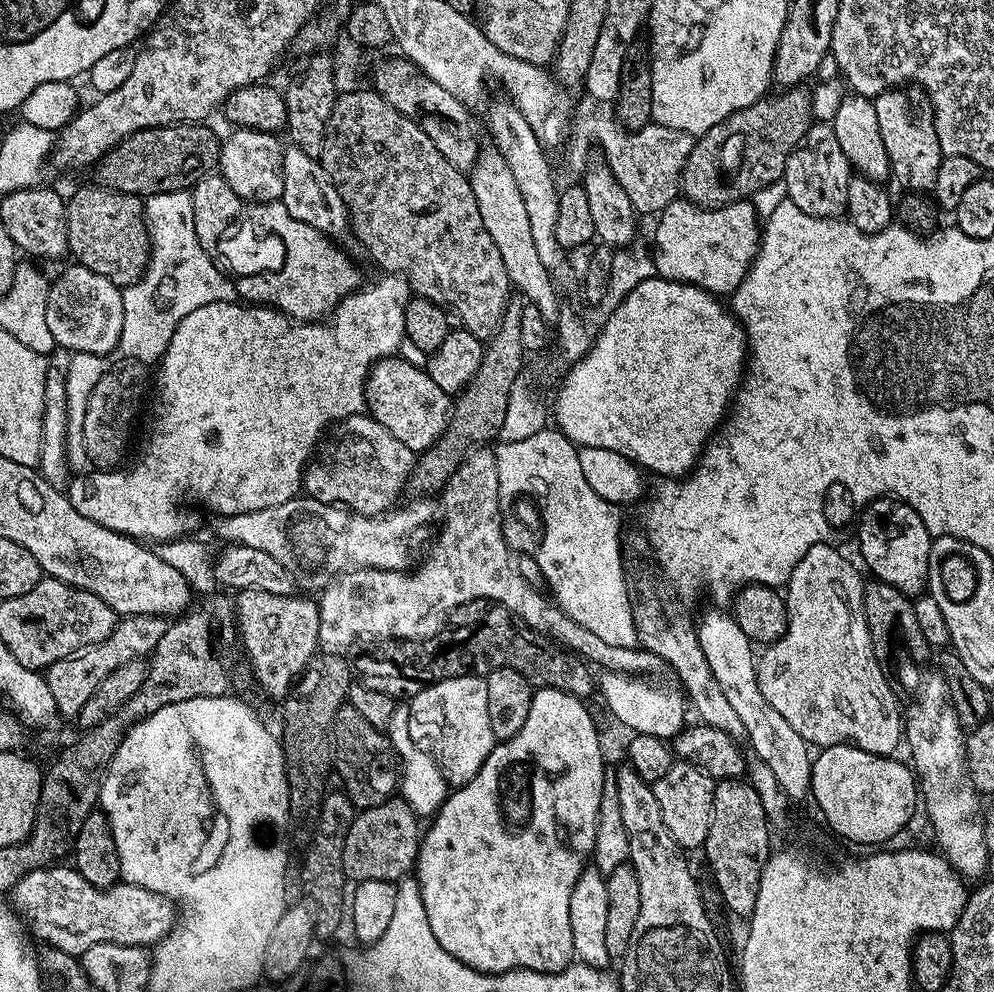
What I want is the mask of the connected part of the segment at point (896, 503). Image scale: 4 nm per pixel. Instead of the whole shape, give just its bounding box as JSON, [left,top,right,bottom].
[856,498,934,598]

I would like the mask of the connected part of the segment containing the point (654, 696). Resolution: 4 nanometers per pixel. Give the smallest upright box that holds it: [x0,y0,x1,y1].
[598,671,686,741]

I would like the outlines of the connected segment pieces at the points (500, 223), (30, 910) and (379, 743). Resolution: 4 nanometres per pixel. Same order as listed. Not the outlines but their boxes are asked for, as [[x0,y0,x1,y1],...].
[[470,147,562,321],[10,866,174,957],[334,706,400,809]]

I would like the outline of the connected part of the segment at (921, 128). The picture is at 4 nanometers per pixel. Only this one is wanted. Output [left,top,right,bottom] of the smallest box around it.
[875,90,942,194]

